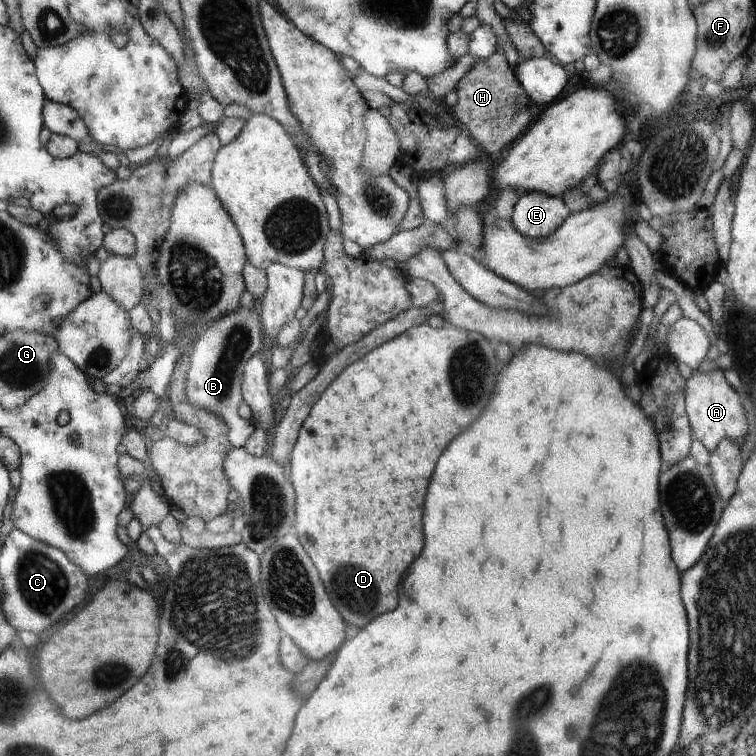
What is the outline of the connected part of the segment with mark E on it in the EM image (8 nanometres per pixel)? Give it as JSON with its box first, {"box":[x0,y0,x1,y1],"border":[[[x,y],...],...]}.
{"box":[510,192,570,239],"border":[[[528,192],[514,204],[510,221],[523,236],[538,239],[554,233],[570,214],[560,197]]]}

